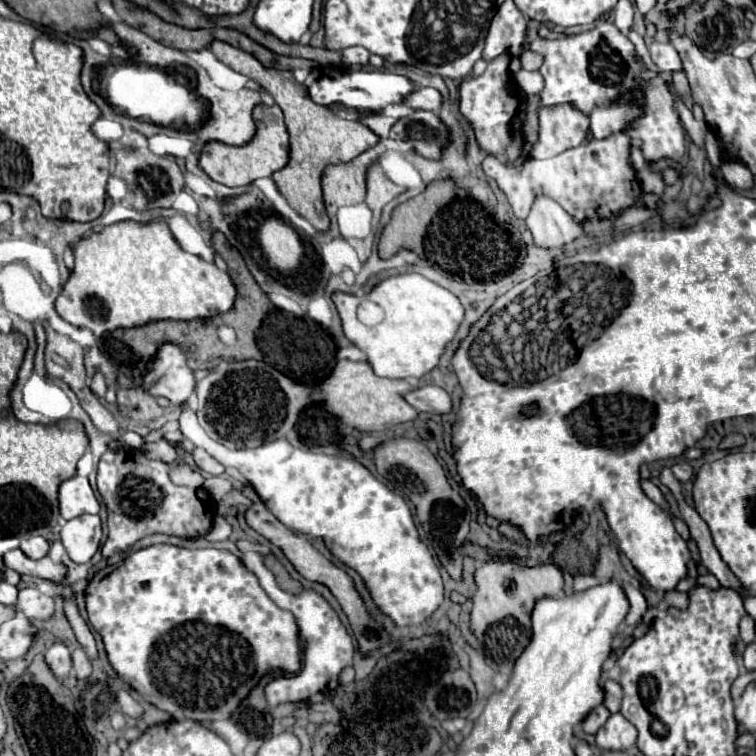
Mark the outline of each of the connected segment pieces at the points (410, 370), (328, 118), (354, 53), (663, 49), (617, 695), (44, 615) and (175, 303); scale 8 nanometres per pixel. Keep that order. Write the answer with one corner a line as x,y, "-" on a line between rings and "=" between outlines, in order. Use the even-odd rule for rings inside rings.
418,273
388,277
364,297
334,293
332,301
336,303
336,309
342,317
346,337
356,347
366,351
368,363
372,365
374,373
388,379
422,379
426,373
436,369
448,343
454,341
464,321
464,305
460,303
460,299
-
364,299
376,301
384,309
384,321
376,327
368,327
356,317
358,303
=
214,41
212,47
214,55
228,67
232,67
234,71
254,79
256,83
260,83
272,97
274,101
280,105
280,109
284,111
284,119
286,119
286,127
290,133
290,145
292,145
292,153
290,153
290,163
286,169
282,169
280,173
274,173
274,181
278,191
282,193
282,197
290,203
292,209
296,209
300,215
304,215
304,219
308,219
318,231
328,231
330,229
330,219
324,211
324,201
322,201
322,175
324,169
332,163
346,163
354,157
358,157
360,153
364,153
366,149
374,147
380,143
380,137
370,131
366,125
362,125
360,121
348,121
342,117
336,117
328,107
324,105
316,105
306,87
292,83
290,79
282,77
282,73
278,69
268,69
264,67
254,55
236,49
228,43
222,41
=
346,47
346,49
342,49
340,53
342,53
342,57
344,57
346,61
350,61
350,63
360,63
360,65
366,65
366,63
368,63
368,57
370,57
368,49
364,49
364,47
=
654,41
650,45
650,55
652,55
652,61
656,63
658,69
662,71
682,71
682,59
678,55
678,51
670,45
670,43
658,43
=
606,681
604,693
606,693
604,705
610,709
610,713
618,713
620,705
622,705
622,687
616,681
=
36,587
20,589
16,607
32,621
44,621
50,619
54,613
54,597
48,597
40,593
=
124,221
106,227
100,233
92,233
88,239
80,239
72,245
76,255
76,265
62,293
56,297
56,313
72,323
74,327
86,327
94,335
104,335
116,329
132,329
152,321
194,321
210,319
214,315
226,313
236,303
236,287
226,271
220,271
214,263
186,253
178,241
172,237
168,225
158,221
134,223

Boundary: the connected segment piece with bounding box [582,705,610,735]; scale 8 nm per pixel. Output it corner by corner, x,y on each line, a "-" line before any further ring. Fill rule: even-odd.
598,705
598,707
584,719
584,725
582,725
584,733
588,733
588,735
596,735
598,729
608,721
608,717
610,717
608,709
606,709
604,705

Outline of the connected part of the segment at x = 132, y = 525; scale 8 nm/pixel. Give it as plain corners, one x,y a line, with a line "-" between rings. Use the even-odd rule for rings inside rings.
120,447
106,451
98,465
98,491
108,507
108,541
102,555
130,549
138,539
154,533
178,537
204,537
214,523
214,503
210,495
200,489
174,485
168,477
164,461
148,459
140,449

